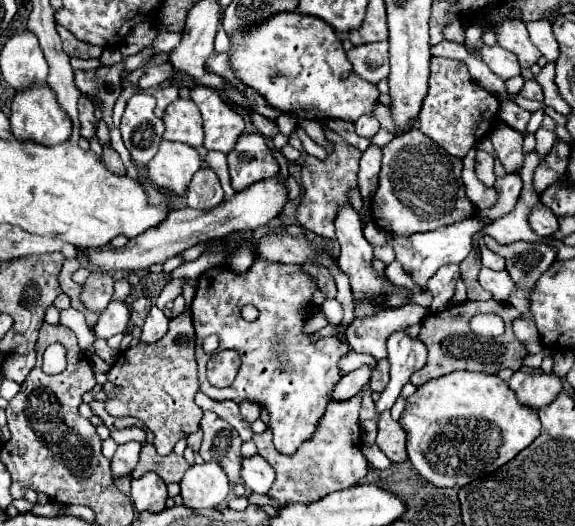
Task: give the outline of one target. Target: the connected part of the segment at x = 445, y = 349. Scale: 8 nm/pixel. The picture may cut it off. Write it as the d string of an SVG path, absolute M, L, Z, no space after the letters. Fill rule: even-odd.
M466 301L460 305L450 305L438 313L430 313L424 319L424 327L420 331L420 339L424 339L424 343L428 347L428 361L420 371L416 371L410 377L410 383L420 387L430 379L438 379L438 377L448 375L448 373L458 371L458 369L480 371L480 373L490 373L490 375L498 373L500 369L518 371L522 367L522 359L526 357L526 351L524 351L524 345L512 333L512 321L516 317L520 317L520 311L514 305L496 303L496 301ZM478 313L498 313L506 323L504 335L500 335L498 339L476 337L470 331L468 321Z

